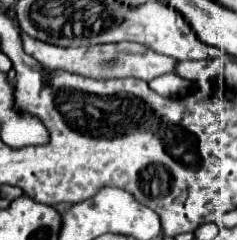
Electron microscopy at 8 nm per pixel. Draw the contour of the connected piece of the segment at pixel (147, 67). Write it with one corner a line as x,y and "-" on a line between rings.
20,33
22,47
28,55
32,55
42,67
52,71
68,71
82,77
92,79
118,79
118,77
136,77
144,81
152,81
154,77
160,77
164,73
174,73
178,61
160,53
154,53
152,49
140,45
140,43
104,43
104,45
92,45
92,47
58,47
44,41
38,41
30,37
28,33

